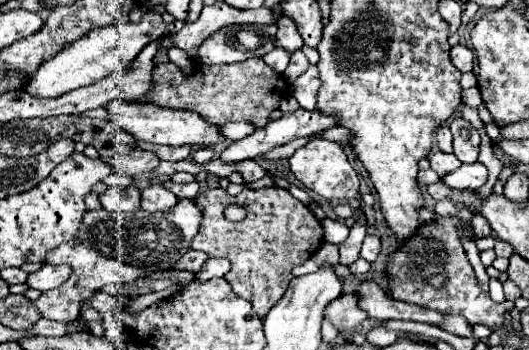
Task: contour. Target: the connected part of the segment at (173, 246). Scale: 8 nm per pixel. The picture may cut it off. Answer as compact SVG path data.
M181 199L173 209L155 213L147 213L143 209L137 213L111 213L107 209L87 211L75 239L55 247L45 257L45 263L51 265L67 263L73 269L71 277L61 287L41 293L33 305L45 319L71 323L79 317L81 303L103 285L129 283L149 273L171 269L171 263L189 251L189 243L197 235L199 223L201 211L191 199Z

